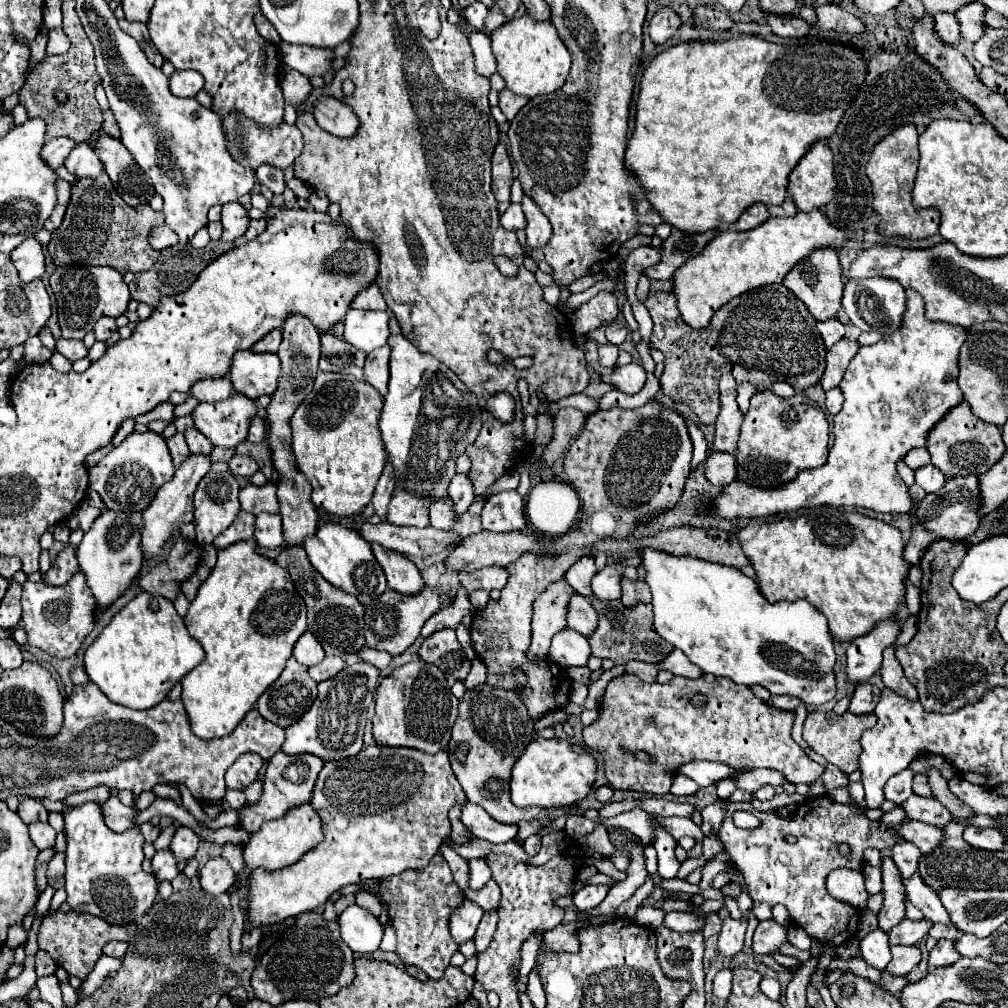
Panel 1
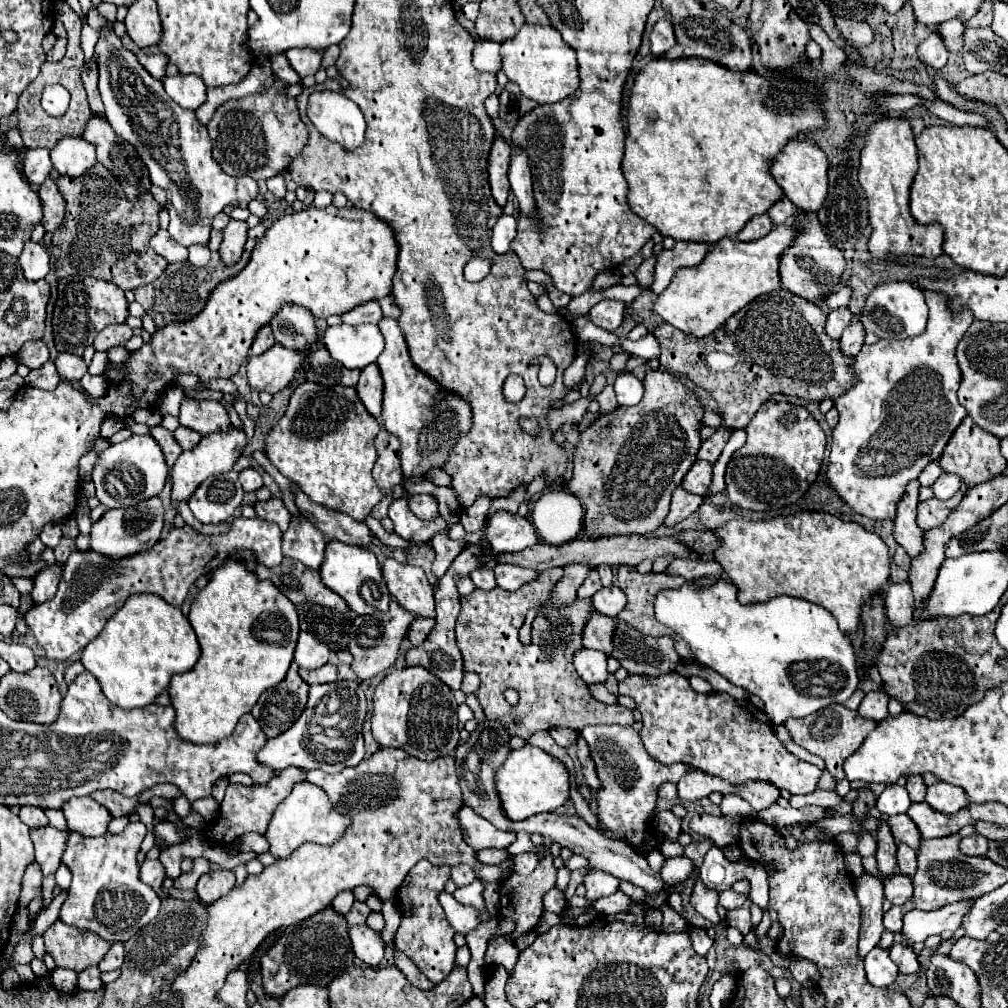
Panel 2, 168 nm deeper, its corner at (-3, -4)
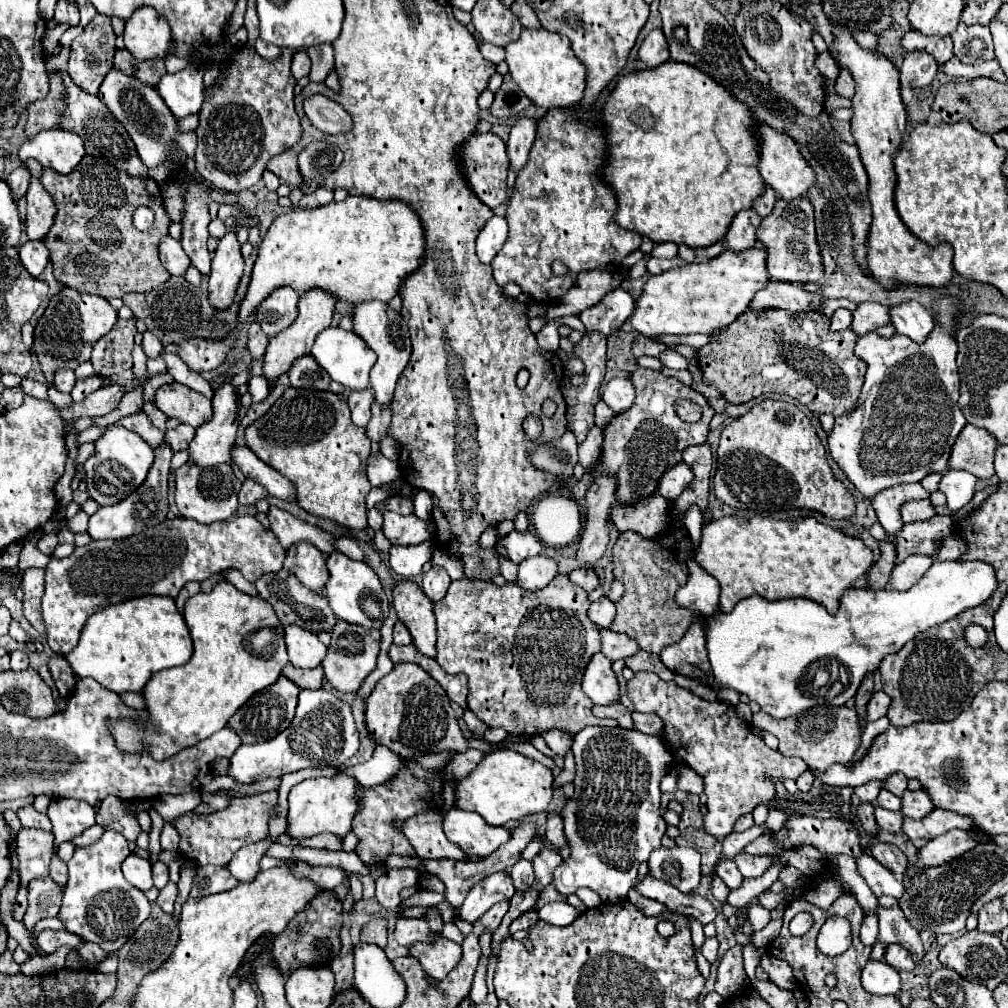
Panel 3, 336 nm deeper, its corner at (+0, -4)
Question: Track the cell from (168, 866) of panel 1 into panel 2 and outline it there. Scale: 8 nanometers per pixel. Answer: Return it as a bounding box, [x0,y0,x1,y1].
[140,860,166,892]

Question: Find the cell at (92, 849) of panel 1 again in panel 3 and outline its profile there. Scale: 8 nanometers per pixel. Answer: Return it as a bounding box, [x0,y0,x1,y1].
[59,830,151,952]

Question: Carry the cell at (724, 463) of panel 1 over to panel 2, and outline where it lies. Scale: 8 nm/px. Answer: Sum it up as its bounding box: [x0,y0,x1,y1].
[682,460,712,496]

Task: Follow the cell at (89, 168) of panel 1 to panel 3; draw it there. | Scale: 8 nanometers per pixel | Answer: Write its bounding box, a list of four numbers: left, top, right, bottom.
[19,128,83,174]

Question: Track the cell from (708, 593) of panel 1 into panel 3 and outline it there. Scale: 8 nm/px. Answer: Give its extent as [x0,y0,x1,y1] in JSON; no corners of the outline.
[705,560,997,718]

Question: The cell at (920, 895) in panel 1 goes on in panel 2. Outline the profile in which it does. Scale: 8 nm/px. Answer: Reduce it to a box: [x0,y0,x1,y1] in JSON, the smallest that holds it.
[884,874,914,906]

